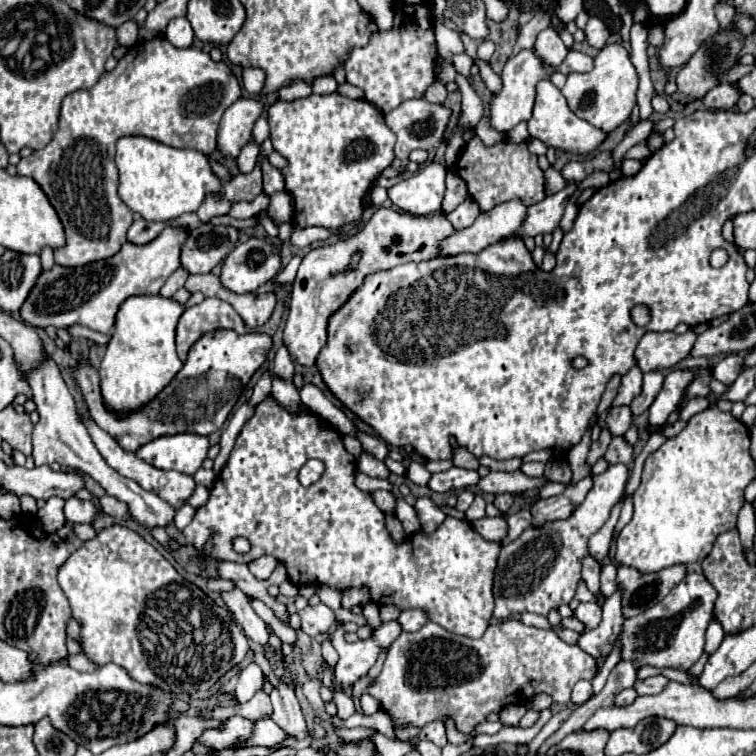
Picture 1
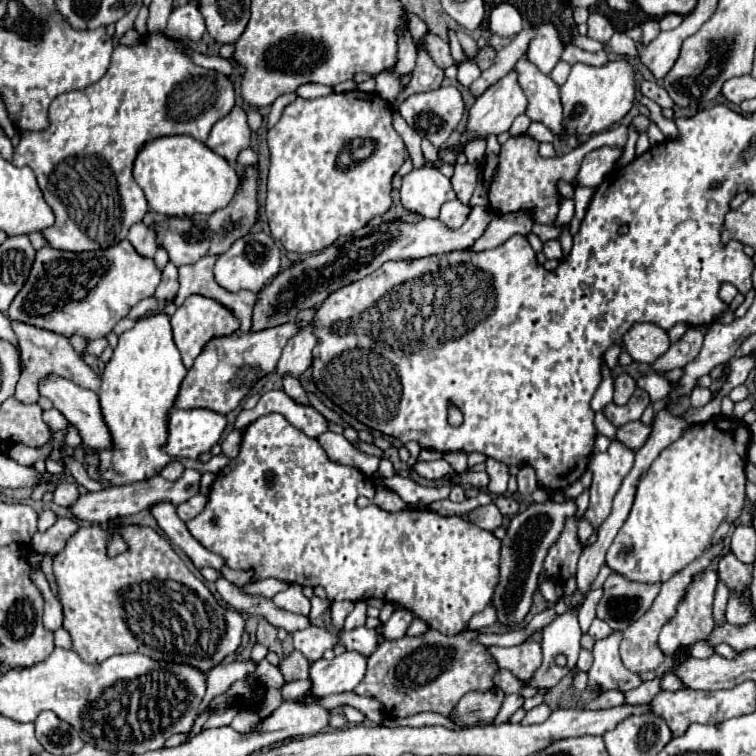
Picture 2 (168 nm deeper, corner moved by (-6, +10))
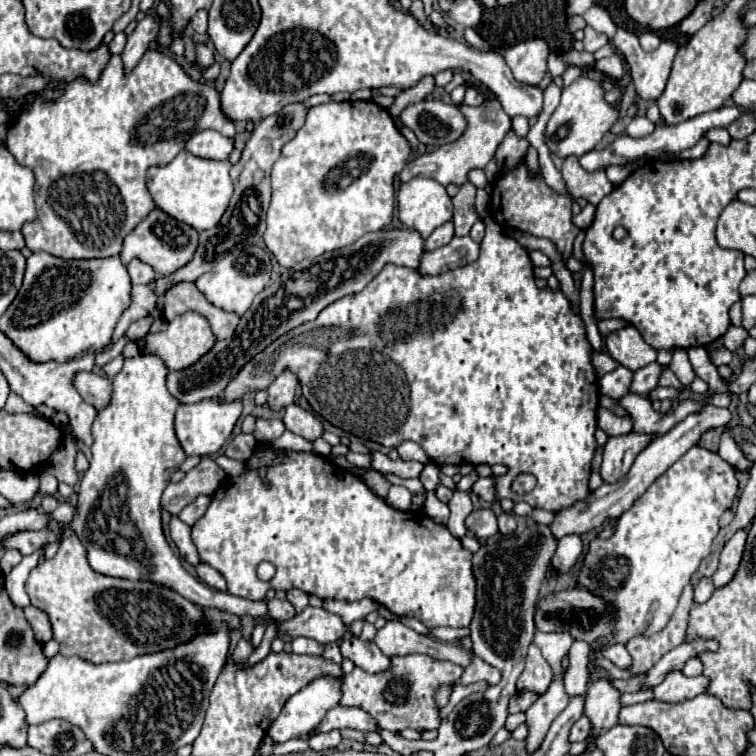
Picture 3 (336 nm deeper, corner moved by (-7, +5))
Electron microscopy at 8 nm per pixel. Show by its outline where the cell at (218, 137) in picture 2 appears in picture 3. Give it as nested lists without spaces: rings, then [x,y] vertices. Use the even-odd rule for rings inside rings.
[[[207,129],[207,131],[195,133],[195,135],[185,143],[185,149],[187,149],[189,153],[193,153],[195,157],[225,161],[225,159],[229,159],[231,151],[235,149],[235,139],[229,139],[229,137],[221,135],[219,131]]]

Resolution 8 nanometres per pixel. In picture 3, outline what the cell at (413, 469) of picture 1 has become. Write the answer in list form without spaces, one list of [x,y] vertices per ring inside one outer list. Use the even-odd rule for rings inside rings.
[[[349,451],[346,454],[347,460],[349,463],[358,466],[367,468],[371,466],[371,456],[370,454],[362,454],[362,453],[354,453],[352,451]]]

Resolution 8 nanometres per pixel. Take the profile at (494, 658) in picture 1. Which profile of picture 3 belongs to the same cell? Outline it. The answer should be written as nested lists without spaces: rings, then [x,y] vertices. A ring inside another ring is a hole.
[[[423,653],[393,657],[389,669],[381,673],[367,673],[355,667],[353,673],[343,677],[345,685],[341,687],[341,705],[355,705],[359,709],[365,709],[377,721],[377,727],[389,729],[393,733],[399,733],[401,729],[437,729],[441,717],[435,703],[435,693],[441,685],[457,683],[461,673],[463,669],[455,663],[441,661]]]

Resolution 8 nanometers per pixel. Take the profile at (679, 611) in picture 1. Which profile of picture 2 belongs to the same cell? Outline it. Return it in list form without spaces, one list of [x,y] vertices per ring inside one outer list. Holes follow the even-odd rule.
[[[704,570],[702,574],[698,574],[692,584],[688,586],[686,594],[684,594],[684,600],[680,602],[678,610],[676,610],[676,616],[664,624],[662,632],[660,632],[660,648],[666,656],[670,658],[676,658],[680,656],[682,652],[686,652],[694,642],[698,640],[704,640],[712,628],[714,628],[714,618],[712,618],[712,602],[714,602],[714,590],[716,590],[716,584],[718,584],[718,574],[714,570]]]

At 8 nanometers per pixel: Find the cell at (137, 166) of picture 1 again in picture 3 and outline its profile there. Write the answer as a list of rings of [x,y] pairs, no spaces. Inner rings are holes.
[[[181,151],[171,163],[155,165],[147,171],[147,189],[153,197],[157,209],[169,213],[177,221],[193,225],[197,231],[213,229],[221,215],[225,213],[229,199],[233,195],[233,183],[229,179],[229,161],[211,161]]]

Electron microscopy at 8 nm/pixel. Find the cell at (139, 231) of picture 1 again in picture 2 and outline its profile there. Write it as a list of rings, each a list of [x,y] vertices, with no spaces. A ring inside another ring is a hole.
[[[138,222],[130,228],[130,234],[128,234],[128,240],[130,244],[134,246],[134,250],[144,256],[144,258],[152,258],[156,254],[156,242],[154,242],[154,232],[144,224],[144,222]]]

